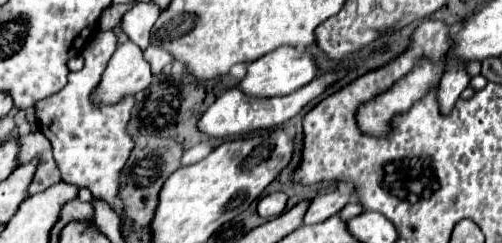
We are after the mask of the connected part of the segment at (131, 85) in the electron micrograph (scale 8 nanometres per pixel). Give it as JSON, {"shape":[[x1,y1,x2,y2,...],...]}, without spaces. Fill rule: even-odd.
{"shape":[[127,41,113,53,103,79,93,95,97,103,117,103,123,95,133,95,143,91,151,83,149,63,143,59,143,51]]}

